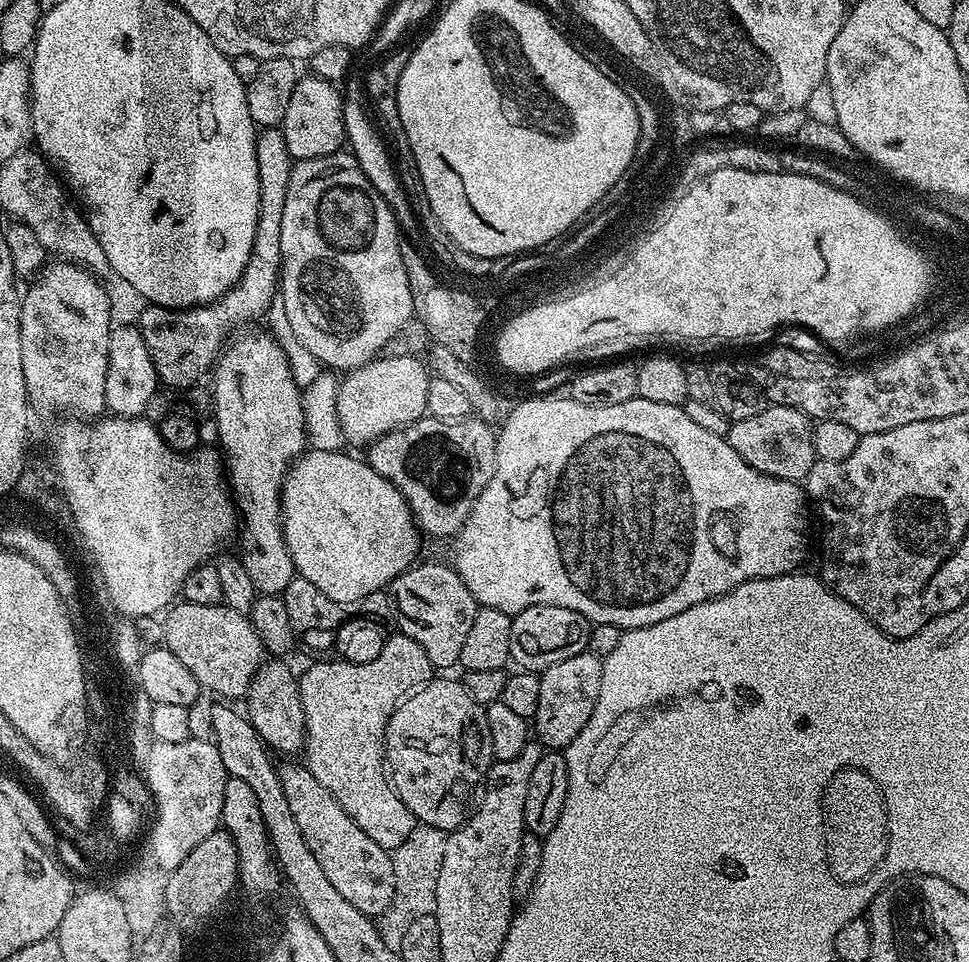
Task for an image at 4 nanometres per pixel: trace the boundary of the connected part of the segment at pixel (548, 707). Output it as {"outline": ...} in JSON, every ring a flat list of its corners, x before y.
{"outline":[[589,651,574,654,574,658,566,658,562,662,554,662,554,666,543,669,539,673,540,685,538,686,538,710,534,717,534,736,545,749,563,750,570,742,574,742,574,738,578,738,582,726,586,726,596,705,601,674,601,657,594,656]]}

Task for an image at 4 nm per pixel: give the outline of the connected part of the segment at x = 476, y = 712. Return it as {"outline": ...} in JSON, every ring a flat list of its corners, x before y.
{"outline":[[433,678,429,680,427,684,417,688,415,692,405,696,404,699,400,701,399,706,394,710,394,714,386,726,386,734,384,735,384,755,386,757,386,768,390,773,390,783,392,787,396,789,396,793,402,798,402,802,410,809,413,816,416,817,417,821,419,821,421,825,436,827,445,833,455,832,466,819,466,813,469,811,468,799,472,796,472,787,474,787,479,780,482,780,482,774,487,773,494,760,492,755,492,743,490,742,488,713,485,705,474,702,474,698,470,698,470,694,464,689,463,683,461,683,459,679,439,680,439,678]]}

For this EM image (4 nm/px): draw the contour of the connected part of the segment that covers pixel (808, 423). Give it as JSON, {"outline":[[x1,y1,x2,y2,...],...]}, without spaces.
{"outline":[[787,402,769,403,754,418,742,418,729,423,727,442,751,468,758,470,764,476,773,476,779,480,807,481,810,470,816,464,816,451,812,441,813,421,804,412,799,412]]}

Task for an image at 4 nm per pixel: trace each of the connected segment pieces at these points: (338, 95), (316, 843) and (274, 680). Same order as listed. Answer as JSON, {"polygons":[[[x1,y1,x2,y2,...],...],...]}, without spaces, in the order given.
{"polygons":[[[301,75,294,86,290,106,286,106,286,118,282,127,286,138,286,150,290,150,293,161,322,158,341,151,346,140,344,97,341,89,317,76]],[[284,762,278,771,282,790,286,790,286,798,290,801,290,810,294,814,294,822,298,822,298,830,302,830,302,838,306,838,306,846,310,846,310,854,318,858,318,866,326,878,330,878,334,890,369,918,379,918,392,906,394,898,394,869,391,865,389,849,378,846,374,838,367,836,338,806,338,798,314,778,312,771,303,763]],[[268,658,261,663,260,669,254,674,251,687,248,688,246,715,273,753,285,752,288,755,285,757,292,758,299,748,301,751,305,747,304,711,297,673,292,673,284,662,280,658]]]}

